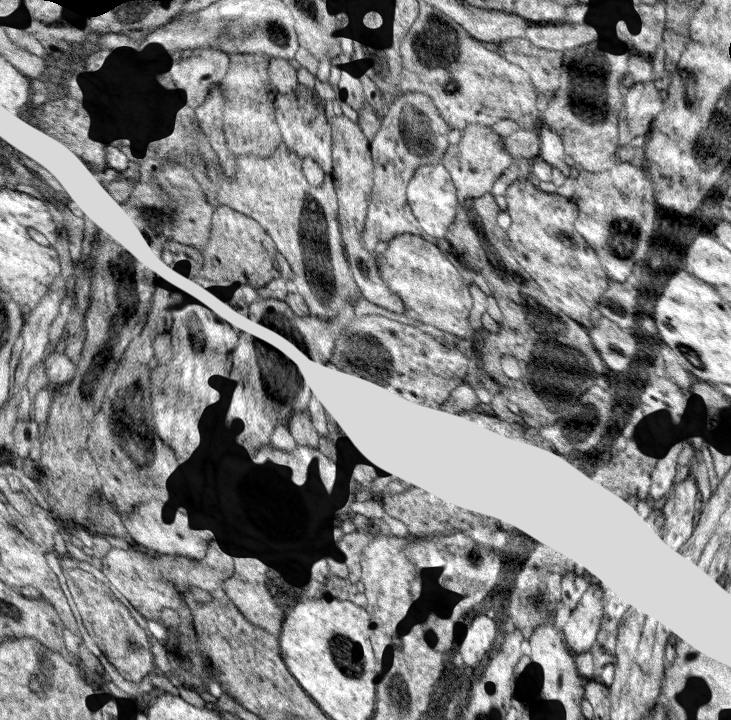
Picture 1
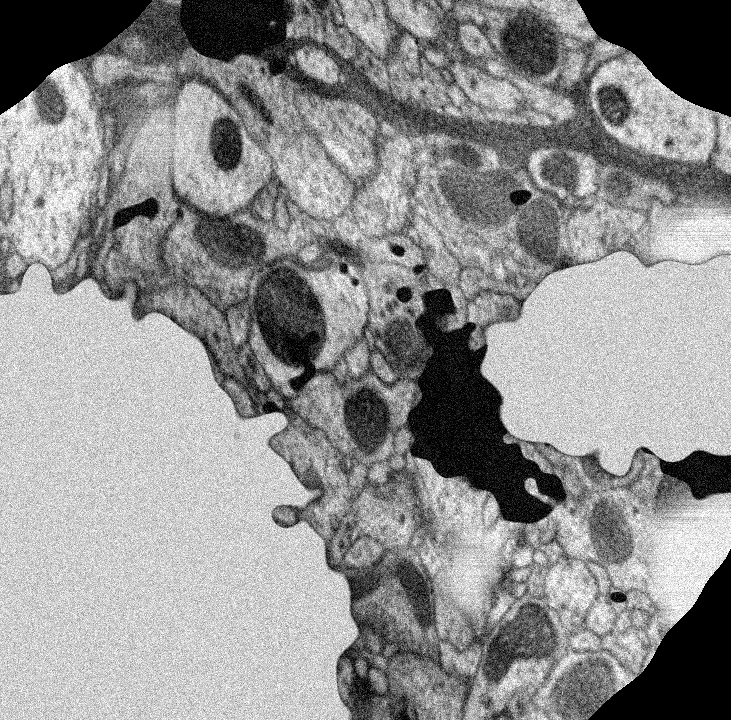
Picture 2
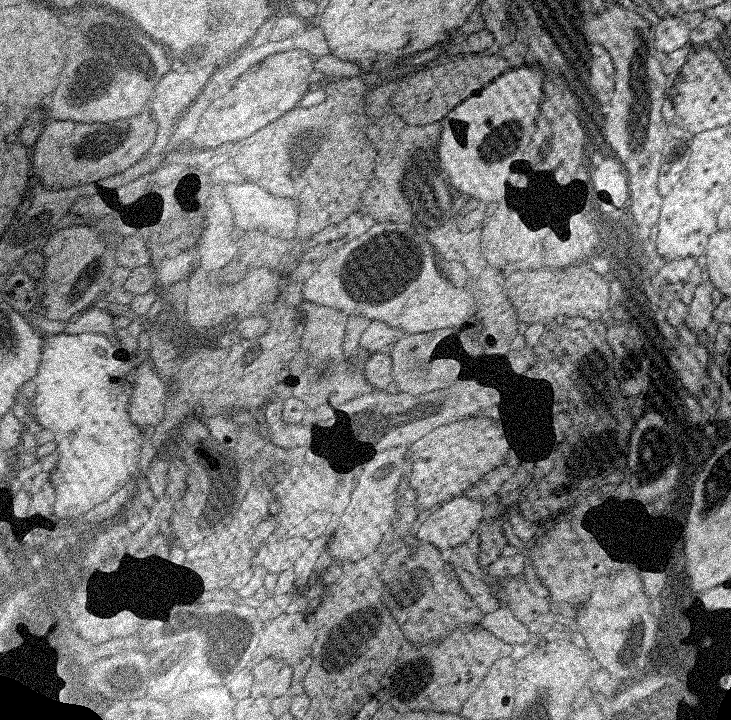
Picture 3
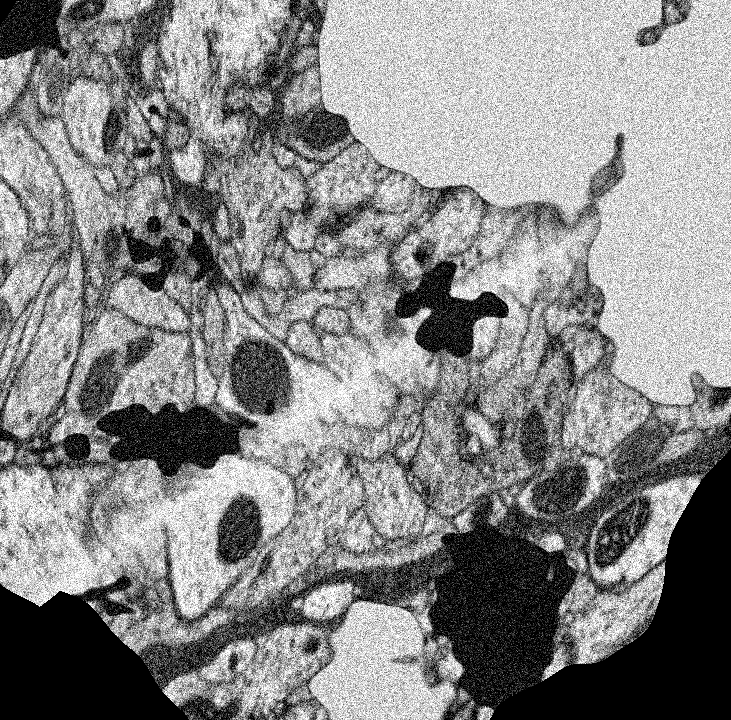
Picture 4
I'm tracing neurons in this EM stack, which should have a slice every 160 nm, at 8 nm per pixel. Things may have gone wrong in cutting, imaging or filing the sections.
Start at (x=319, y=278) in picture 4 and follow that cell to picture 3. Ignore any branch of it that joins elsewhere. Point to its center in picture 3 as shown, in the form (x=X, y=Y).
(x=400, y=418)

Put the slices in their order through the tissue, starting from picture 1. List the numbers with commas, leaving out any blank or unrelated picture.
1, 2, 3, 4

